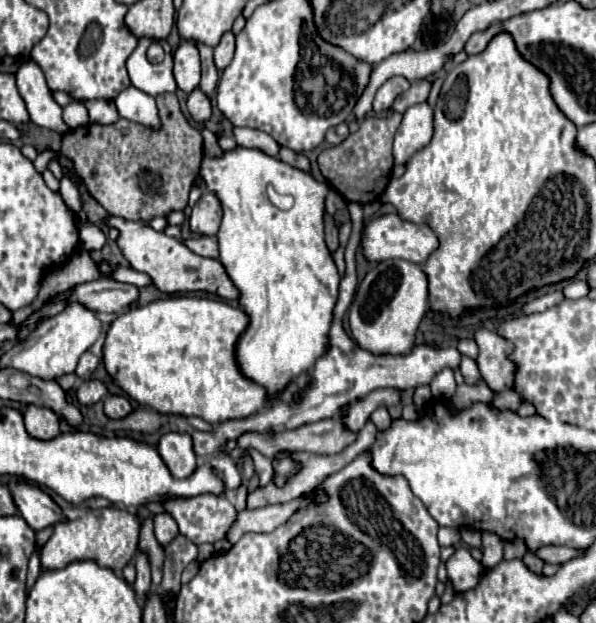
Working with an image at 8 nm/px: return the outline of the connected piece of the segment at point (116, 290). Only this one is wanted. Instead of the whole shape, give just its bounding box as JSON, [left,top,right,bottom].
[67,278,139,312]

